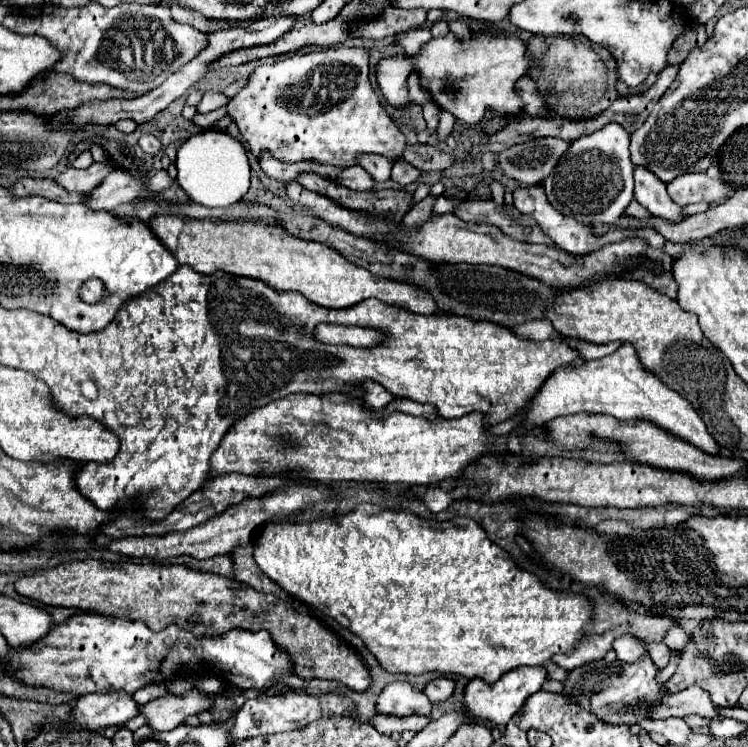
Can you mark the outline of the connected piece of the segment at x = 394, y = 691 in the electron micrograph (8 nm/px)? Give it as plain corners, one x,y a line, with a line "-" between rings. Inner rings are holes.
395,681
387,685
379,699
377,699
377,713
379,715
429,715
429,699
421,691
413,691
409,683

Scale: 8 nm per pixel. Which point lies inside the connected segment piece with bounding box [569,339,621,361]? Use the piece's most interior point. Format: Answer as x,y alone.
587,351

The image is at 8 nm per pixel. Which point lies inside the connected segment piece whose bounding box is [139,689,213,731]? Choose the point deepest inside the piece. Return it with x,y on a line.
164,713

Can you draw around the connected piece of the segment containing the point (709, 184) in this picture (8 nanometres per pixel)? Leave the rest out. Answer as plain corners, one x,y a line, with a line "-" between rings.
687,173
667,183
667,193
677,205
689,203
719,203
727,199
729,187
717,179
709,179
705,173

